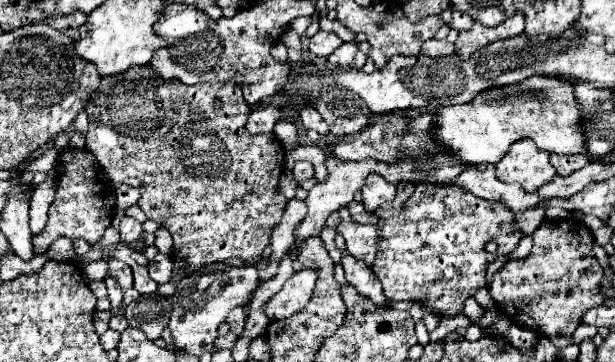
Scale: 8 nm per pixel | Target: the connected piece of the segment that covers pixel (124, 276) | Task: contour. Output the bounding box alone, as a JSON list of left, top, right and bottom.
[108,258,132,290]

